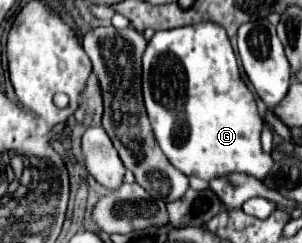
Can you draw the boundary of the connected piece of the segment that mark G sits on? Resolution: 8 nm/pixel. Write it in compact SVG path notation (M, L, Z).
M202 21L180 29L156 31L154 37L148 41L142 63L142 91L146 111L160 149L176 169L180 169L188 177L194 175L206 181L234 171L244 171L258 179L268 177L274 161L270 155L264 155L260 147L264 121L258 115L254 95L240 79L236 55L232 51L226 31L220 25L212 21Z

